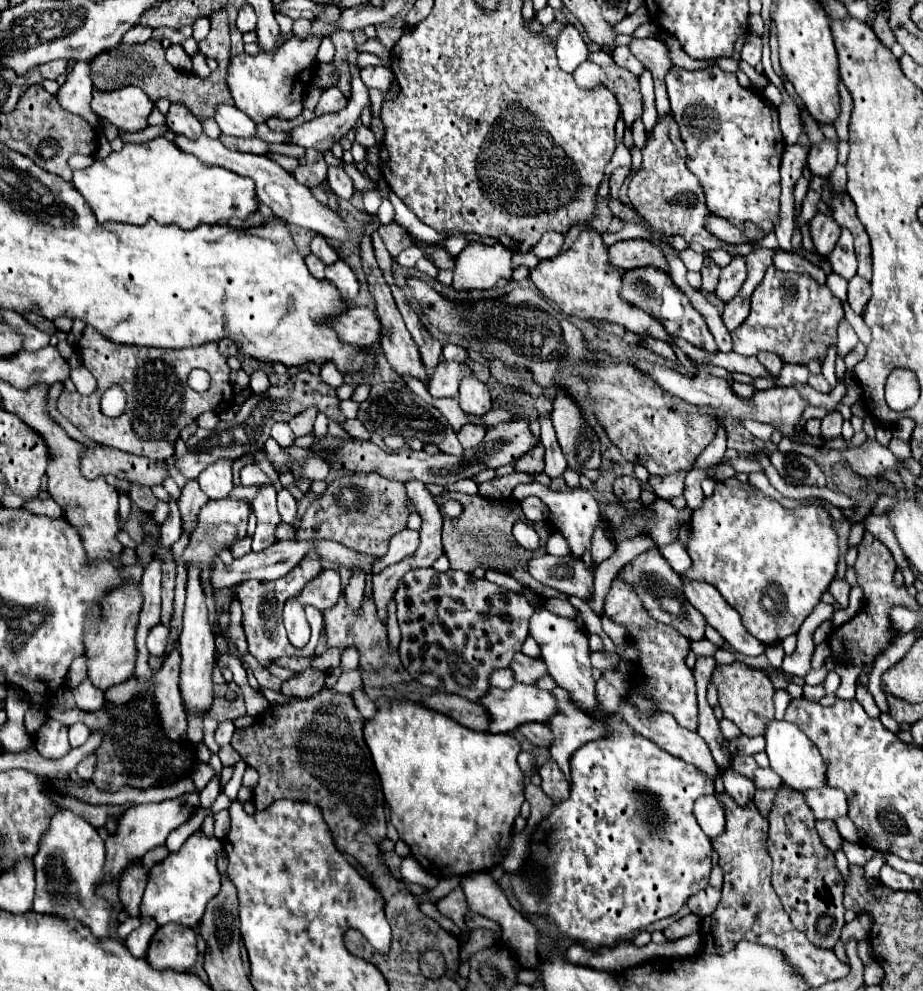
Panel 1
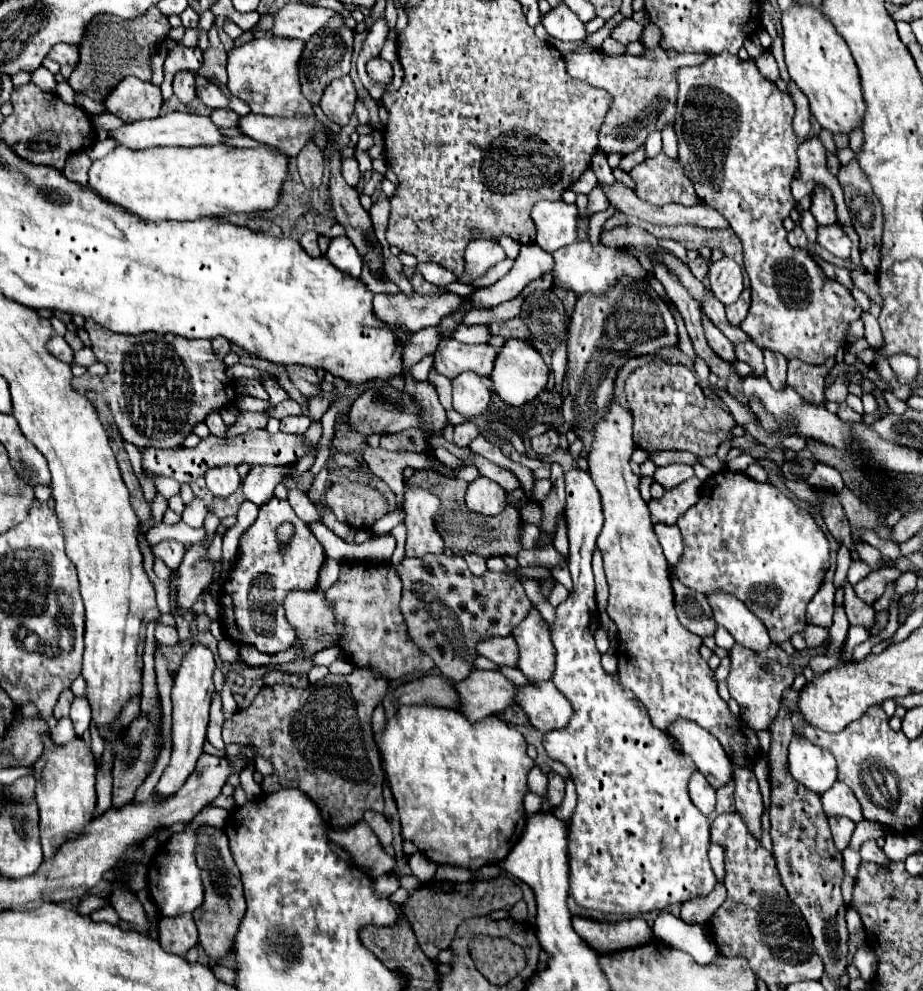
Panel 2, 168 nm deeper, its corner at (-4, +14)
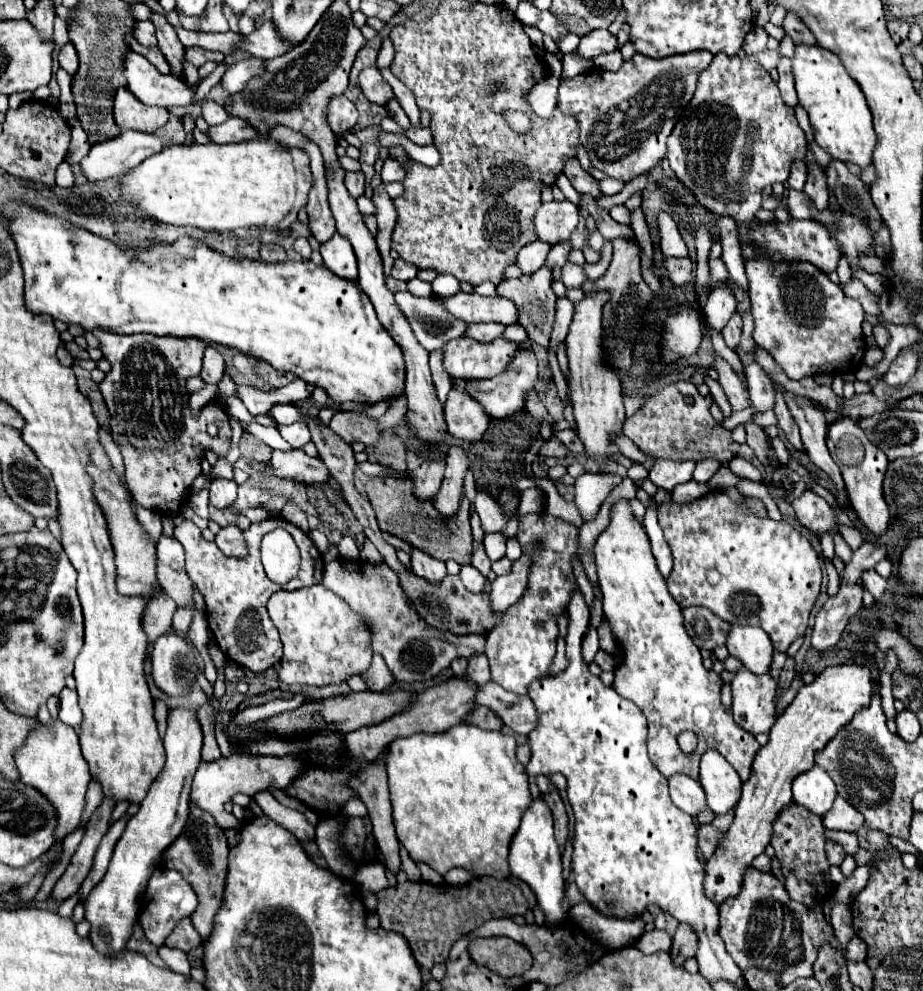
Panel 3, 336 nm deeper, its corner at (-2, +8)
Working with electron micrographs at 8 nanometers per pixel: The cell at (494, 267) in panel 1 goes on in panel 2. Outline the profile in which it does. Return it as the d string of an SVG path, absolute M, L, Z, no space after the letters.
M474 239L468 243L464 253L464 273L460 275L460 283L468 285L476 279L480 279L490 267L504 261L506 253L504 249L490 239Z

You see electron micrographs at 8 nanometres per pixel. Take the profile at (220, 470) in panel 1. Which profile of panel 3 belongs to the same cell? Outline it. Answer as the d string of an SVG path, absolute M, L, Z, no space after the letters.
M216 479L210 485L210 505L216 509L228 509L236 501L236 489L238 485L228 479Z

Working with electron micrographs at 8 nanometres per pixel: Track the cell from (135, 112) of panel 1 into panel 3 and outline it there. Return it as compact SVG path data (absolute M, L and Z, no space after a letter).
M126 87L116 91L114 99L114 119L122 131L142 131L156 133L168 121L168 111L164 107L150 107L140 103Z

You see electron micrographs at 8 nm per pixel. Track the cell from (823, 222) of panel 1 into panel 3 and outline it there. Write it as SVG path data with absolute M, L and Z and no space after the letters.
M806 163L806 165L808 165L808 179L804 191L814 201L814 205L822 211L828 205L828 187L826 187L824 169L818 163Z

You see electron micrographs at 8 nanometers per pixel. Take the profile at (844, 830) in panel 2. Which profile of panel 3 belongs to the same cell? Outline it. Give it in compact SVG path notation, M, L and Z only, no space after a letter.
M828 841L826 843L826 857L828 857L828 863L830 865L840 865L846 857L846 853L842 851L842 847L838 847L838 843L832 843Z

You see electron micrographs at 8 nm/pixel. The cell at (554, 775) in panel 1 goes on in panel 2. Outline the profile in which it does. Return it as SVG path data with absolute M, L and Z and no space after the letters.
M558 773L548 775L548 801L552 807L558 807L564 799L564 779Z

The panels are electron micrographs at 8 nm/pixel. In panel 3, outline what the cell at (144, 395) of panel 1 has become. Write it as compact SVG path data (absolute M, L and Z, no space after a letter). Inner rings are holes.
M96 329L94 335L102 343L104 357L112 363L112 371L106 373L106 379L100 383L100 391L110 411L110 429L114 443L120 447L126 467L126 483L134 497L134 501L158 513L174 515L188 499L188 489L192 481L200 475L200 463L208 451L216 453L216 457L226 457L230 448L230 419L226 411L218 403L208 403L200 415L194 419L188 407L188 391L184 387L186 379L198 375L202 371L202 357L206 343L194 337L158 337L158 335L118 335L104 329ZM216 423L220 427L218 437L210 437L206 433L206 425Z

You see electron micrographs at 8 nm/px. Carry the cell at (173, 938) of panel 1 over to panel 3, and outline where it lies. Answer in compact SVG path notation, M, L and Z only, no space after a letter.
M190 917L188 919L182 919L174 931L168 935L166 939L166 947L172 947L172 949L180 949L180 951L190 951L194 947L198 947L202 943L202 937L198 935L198 931L194 929Z

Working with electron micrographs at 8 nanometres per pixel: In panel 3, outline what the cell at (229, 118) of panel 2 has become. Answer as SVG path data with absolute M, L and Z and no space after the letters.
M204 101L202 103L202 117L208 125L220 125L228 119L228 113L222 105L218 105L214 101Z

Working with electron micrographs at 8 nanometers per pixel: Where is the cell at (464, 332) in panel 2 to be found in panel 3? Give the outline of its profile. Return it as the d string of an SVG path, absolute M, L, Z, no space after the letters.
M478 323L478 325L470 325L468 329L468 337L480 341L480 343L486 343L486 341L494 341L494 337L500 337L504 333L504 325L498 325L498 323Z

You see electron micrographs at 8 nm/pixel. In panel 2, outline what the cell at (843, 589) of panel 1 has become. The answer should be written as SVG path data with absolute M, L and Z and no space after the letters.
M848 581L844 583L844 611L848 615L850 625L862 625L862 627L870 629L874 623L876 613L872 609L872 605L860 601L854 593L854 587Z

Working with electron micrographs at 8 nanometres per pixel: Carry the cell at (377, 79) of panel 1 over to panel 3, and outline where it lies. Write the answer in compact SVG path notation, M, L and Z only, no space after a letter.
M376 67L364 69L360 73L360 87L362 87L362 93L366 95L366 99L380 107L386 107L394 99L392 87L384 81L384 77L380 75L380 71Z

